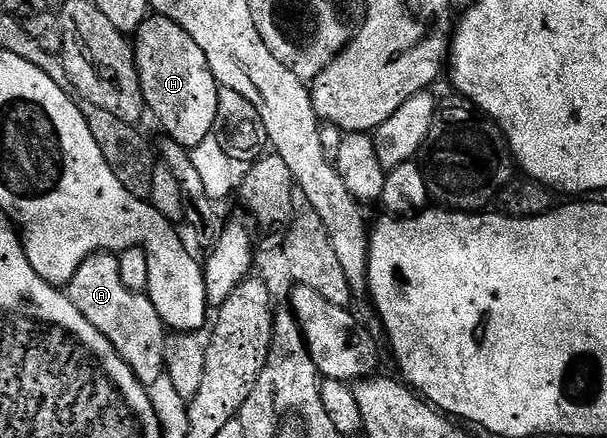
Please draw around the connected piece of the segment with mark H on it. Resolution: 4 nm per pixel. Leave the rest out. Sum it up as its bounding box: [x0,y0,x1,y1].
[133,17,219,149]

